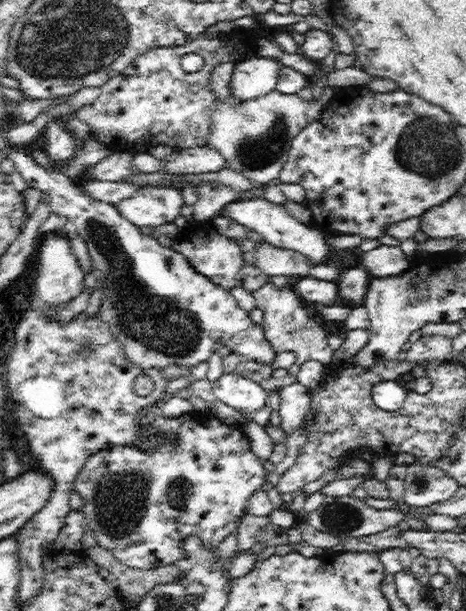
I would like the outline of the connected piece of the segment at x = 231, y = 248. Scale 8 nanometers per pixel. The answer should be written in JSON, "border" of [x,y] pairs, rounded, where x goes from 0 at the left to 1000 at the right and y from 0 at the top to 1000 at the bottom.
{"border":[[[451,368],[412,396],[388,390],[371,404],[403,421],[425,445],[446,452],[481,473],[509,466],[506,448],[524,435],[519,409],[502,391],[472,385]]]}

